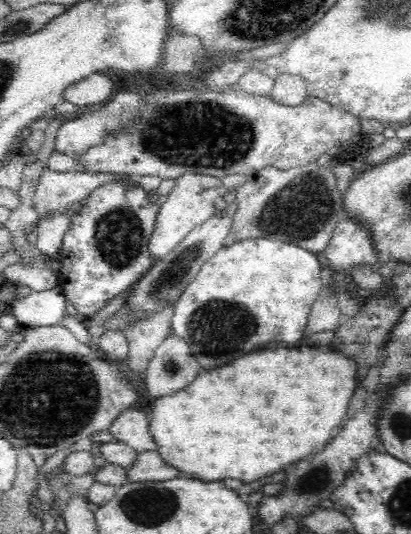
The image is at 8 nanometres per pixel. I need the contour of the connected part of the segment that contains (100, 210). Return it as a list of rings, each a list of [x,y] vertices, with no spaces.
[[[125,177],[117,182],[106,183],[93,191],[86,204],[73,215],[71,228],[65,233],[61,251],[57,257],[61,262],[58,273],[58,285],[65,298],[76,307],[78,313],[91,317],[108,305],[108,302],[129,292],[131,287],[145,275],[153,265],[153,257],[148,248],[152,237],[157,212],[162,199],[153,199],[153,193],[145,193],[139,181],[131,186],[132,177]]]

